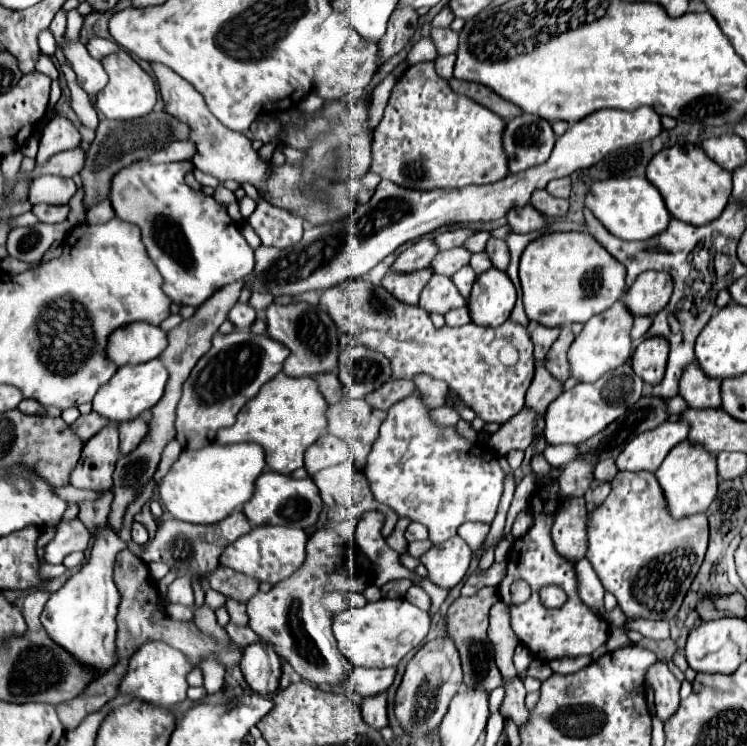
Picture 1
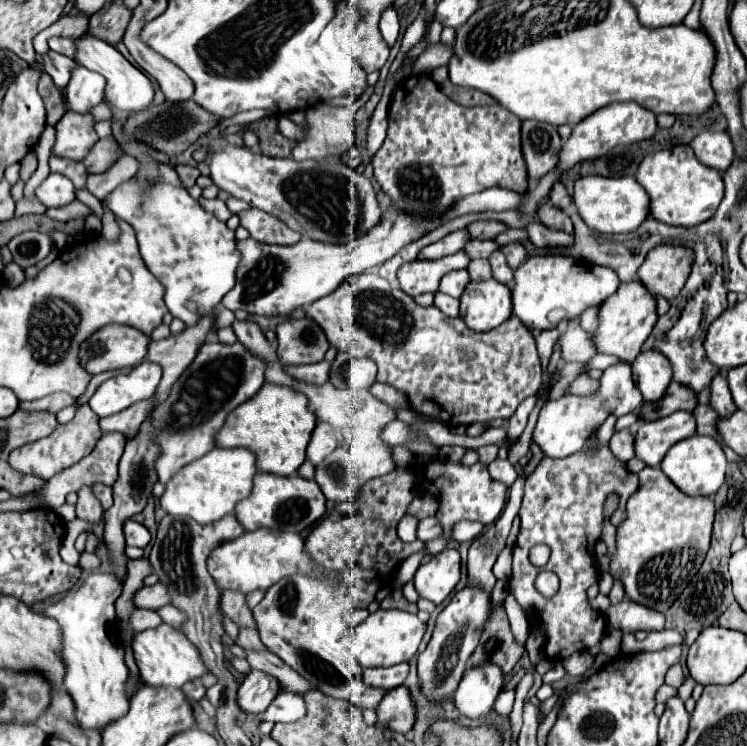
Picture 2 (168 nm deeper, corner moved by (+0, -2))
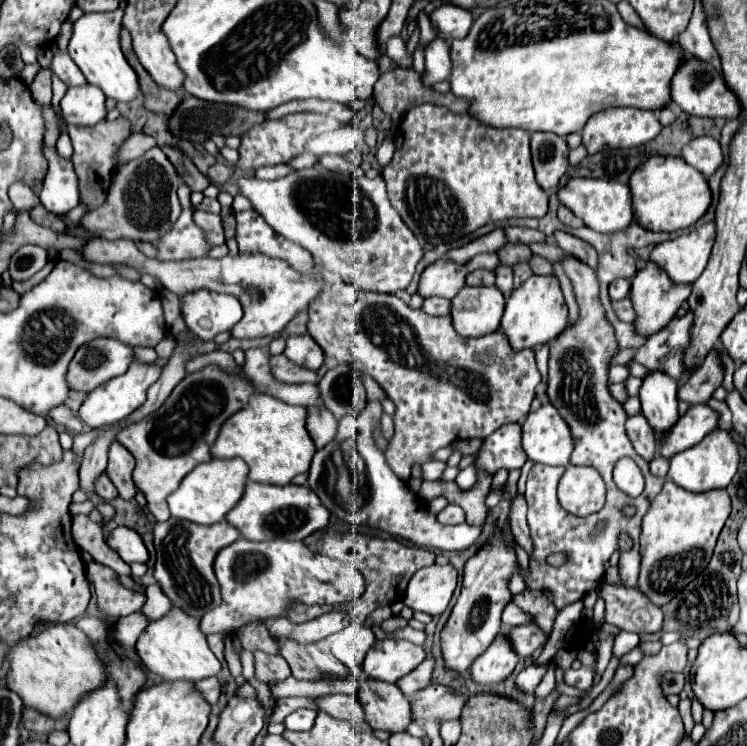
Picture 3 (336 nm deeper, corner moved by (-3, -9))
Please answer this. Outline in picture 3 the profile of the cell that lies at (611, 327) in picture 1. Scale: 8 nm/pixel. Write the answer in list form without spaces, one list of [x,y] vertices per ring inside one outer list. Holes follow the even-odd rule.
[[[648,262],[648,266],[644,270],[638,270],[638,274],[632,278],[632,286],[630,286],[630,300],[632,300],[634,312],[636,312],[634,330],[646,338],[660,332],[674,318],[676,310],[688,300],[688,296],[690,296],[690,286],[672,284],[668,280],[668,276],[664,276],[664,272],[660,272],[660,268],[656,270],[656,264]]]

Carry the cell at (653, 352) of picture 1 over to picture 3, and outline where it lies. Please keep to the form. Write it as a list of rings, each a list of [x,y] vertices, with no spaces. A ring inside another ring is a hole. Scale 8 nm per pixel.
[[[648,372],[640,388],[642,414],[652,428],[660,434],[666,432],[678,420],[678,382],[664,372]]]

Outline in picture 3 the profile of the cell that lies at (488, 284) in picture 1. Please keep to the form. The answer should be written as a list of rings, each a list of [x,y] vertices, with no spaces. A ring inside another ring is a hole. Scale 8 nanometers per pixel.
[[[496,286],[464,288],[452,300],[454,328],[464,338],[478,338],[500,330],[506,300]]]

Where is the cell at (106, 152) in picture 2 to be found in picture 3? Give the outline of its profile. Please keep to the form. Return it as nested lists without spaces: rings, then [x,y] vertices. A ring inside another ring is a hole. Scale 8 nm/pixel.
[[[130,134],[124,144],[118,148],[116,152],[116,164],[126,164],[138,156],[142,156],[146,150],[150,150],[152,146],[156,146],[156,140],[152,136],[146,134]]]

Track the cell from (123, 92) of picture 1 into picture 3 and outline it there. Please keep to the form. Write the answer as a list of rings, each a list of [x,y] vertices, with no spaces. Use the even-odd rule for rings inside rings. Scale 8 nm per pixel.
[[[122,8],[114,12],[104,12],[104,14],[84,14],[80,20],[74,22],[74,32],[68,44],[68,54],[90,84],[96,84],[98,88],[102,88],[102,92],[108,98],[128,104],[140,94],[140,82],[138,82],[136,72],[130,68],[130,64],[126,62],[120,50],[118,32],[122,26],[122,16],[124,16]]]

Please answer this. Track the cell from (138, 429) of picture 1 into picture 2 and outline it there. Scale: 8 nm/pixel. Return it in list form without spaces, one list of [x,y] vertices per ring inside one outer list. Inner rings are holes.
[[[151,397],[149,401],[139,401],[137,405],[133,405],[133,409],[123,409],[121,413],[117,413],[113,417],[103,417],[103,419],[99,419],[99,427],[119,431],[125,437],[133,437],[139,431],[139,425],[145,421],[145,413],[151,411],[153,401],[155,399]]]

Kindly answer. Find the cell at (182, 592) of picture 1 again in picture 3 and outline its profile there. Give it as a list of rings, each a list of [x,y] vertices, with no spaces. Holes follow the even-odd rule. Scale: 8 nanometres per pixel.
[[[88,562],[86,576],[88,576],[88,580],[92,580],[92,584],[96,588],[100,610],[106,612],[108,616],[120,618],[120,616],[128,616],[132,612],[142,610],[142,606],[146,602],[144,592],[136,592],[136,590],[120,586],[116,580],[116,572],[112,572],[110,568],[106,568],[98,562]]]

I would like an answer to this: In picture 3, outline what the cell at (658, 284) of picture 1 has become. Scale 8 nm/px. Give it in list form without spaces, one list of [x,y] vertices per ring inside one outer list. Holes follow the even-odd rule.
[[[706,224],[690,234],[678,236],[672,242],[654,246],[650,260],[664,270],[674,284],[692,284],[706,268],[714,236],[714,224]]]

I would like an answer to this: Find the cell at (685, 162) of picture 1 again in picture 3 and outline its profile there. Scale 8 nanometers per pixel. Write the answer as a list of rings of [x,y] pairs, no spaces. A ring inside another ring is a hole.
[[[652,156],[636,172],[632,172],[632,202],[636,208],[636,222],[652,232],[678,232],[692,228],[710,208],[712,190],[704,174],[686,164],[684,158]]]

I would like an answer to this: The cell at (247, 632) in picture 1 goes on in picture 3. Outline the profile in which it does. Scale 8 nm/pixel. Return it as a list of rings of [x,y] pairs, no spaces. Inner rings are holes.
[[[328,694],[328,696],[314,698],[314,702],[316,702],[318,710],[322,710],[334,718],[344,718],[344,720],[352,720],[352,722],[364,720],[364,712],[362,712],[356,696]]]

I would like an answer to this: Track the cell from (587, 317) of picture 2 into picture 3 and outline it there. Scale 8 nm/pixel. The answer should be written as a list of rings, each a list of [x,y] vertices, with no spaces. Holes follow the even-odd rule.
[[[624,298],[624,300],[612,300],[612,308],[614,308],[614,314],[616,314],[618,320],[632,322],[634,312],[632,312],[632,304],[628,304],[628,298]]]

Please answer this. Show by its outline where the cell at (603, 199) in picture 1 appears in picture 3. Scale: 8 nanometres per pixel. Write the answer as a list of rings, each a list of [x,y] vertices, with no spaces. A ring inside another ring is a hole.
[[[572,178],[564,188],[558,190],[558,198],[564,206],[568,206],[578,218],[584,220],[584,224],[596,232],[602,234],[614,234],[628,224],[634,222],[634,210],[632,210],[632,194],[626,184],[620,184],[616,180],[594,180],[594,178]]]

